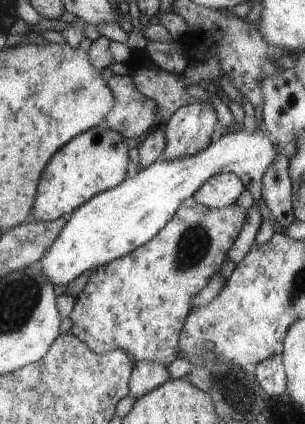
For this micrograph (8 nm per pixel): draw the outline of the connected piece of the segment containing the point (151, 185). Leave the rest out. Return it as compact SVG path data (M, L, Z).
M243 129L235 131L235 133L225 132L223 137L219 137L217 141L211 140L211 143L201 153L197 153L193 157L177 157L173 161L159 158L153 165L139 170L135 177L125 179L121 185L117 185L105 193L98 193L80 208L77 208L68 217L60 237L53 241L53 245L45 251L45 255L40 259L41 273L53 285L65 287L85 271L94 272L103 265L110 264L111 261L129 255L135 249L139 249L151 241L172 220L184 199L191 197L207 180L220 173L237 174L237 177L241 178L241 181L252 193L254 205L260 205L264 173L268 171L269 165L272 165L273 161L277 161L277 141L274 142L265 129L257 129L253 133L247 130L243 131Z

